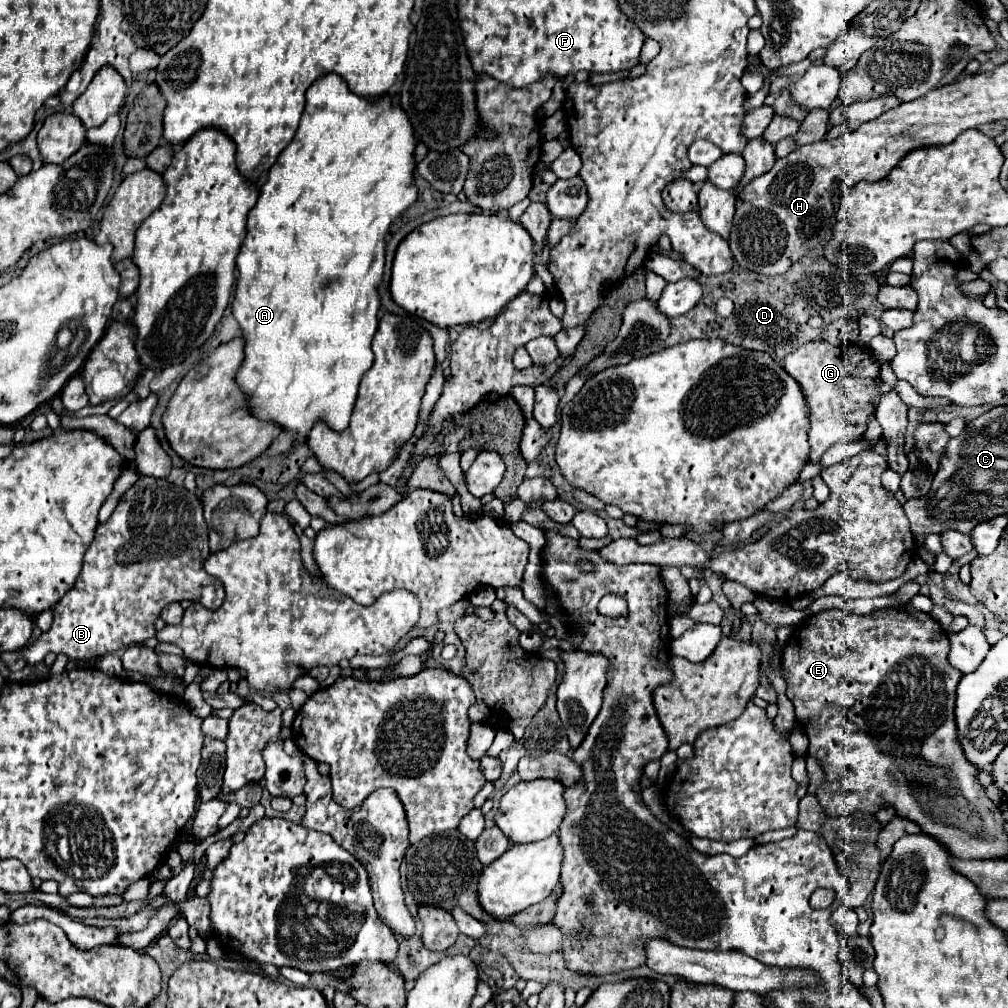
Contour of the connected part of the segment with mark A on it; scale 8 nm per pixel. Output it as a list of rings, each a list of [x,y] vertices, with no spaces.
[[[328,73],[318,81],[314,81],[306,91],[306,109],[302,113],[300,127],[294,139],[290,141],[290,145],[278,155],[278,161],[268,171],[268,179],[260,189],[258,201],[248,213],[248,223],[246,223],[248,233],[236,259],[238,281],[236,281],[236,295],[232,301],[232,315],[238,321],[244,339],[244,361],[234,379],[246,397],[246,405],[250,407],[250,413],[254,413],[254,417],[262,421],[272,421],[280,425],[284,431],[290,431],[294,435],[294,441],[306,439],[314,423],[318,421],[324,421],[336,433],[346,429],[350,423],[350,413],[358,397],[360,379],[374,363],[374,353],[370,345],[378,327],[380,301],[376,287],[384,271],[384,237],[388,235],[392,221],[418,199],[418,189],[414,187],[414,179],[412,179],[412,171],[416,165],[412,155],[414,147],[416,141],[412,139],[410,121],[406,121],[402,107],[392,107],[392,97],[382,97],[370,105],[366,103],[366,99],[350,93],[342,77],[338,77],[336,73]]]

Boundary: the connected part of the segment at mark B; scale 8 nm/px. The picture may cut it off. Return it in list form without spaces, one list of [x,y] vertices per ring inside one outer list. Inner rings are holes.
[[[140,477],[138,483],[120,499],[108,521],[96,527],[96,537],[86,549],[80,577],[60,599],[60,603],[54,605],[54,621],[50,631],[42,633],[20,653],[28,659],[28,663],[40,663],[46,653],[64,653],[68,659],[102,657],[154,637],[154,621],[172,601],[192,599],[202,601],[202,605],[208,609],[220,607],[224,601],[224,585],[220,579],[204,571],[208,555],[208,525],[202,515],[200,499],[188,489],[170,483],[168,479]]]

